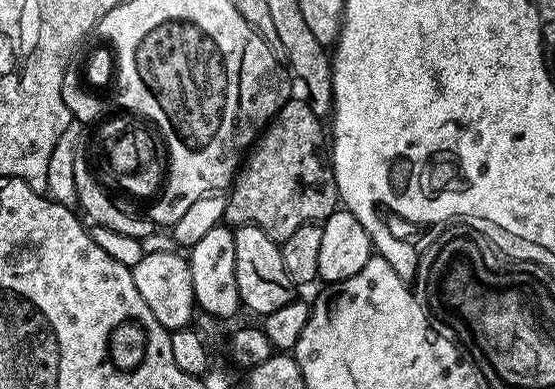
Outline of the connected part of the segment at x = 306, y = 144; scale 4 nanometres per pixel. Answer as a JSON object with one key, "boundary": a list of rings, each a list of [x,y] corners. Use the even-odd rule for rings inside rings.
{"boundary":[[[291,97],[270,119],[269,126],[262,131],[248,157],[241,163],[226,198],[225,225],[231,228],[259,226],[273,242],[279,244],[288,240],[288,236],[292,236],[292,232],[296,232],[296,228],[304,224],[325,222],[327,216],[340,206],[333,169],[328,165],[327,159],[325,162],[318,155],[322,150],[323,119],[318,118],[316,112],[312,112],[309,101],[299,98]]]}

